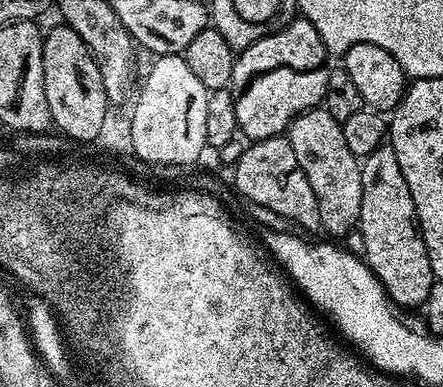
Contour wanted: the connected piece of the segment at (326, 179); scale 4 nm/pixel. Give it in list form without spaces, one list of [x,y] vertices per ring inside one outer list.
[[[324,107],[310,109],[291,123],[288,136],[300,167],[304,167],[304,175],[308,175],[312,195],[316,195],[316,203],[320,207],[321,232],[331,233],[334,236],[331,238],[342,239],[338,237],[344,236],[349,229],[353,230],[357,226],[362,198],[360,158],[348,151],[342,122],[336,120]]]

